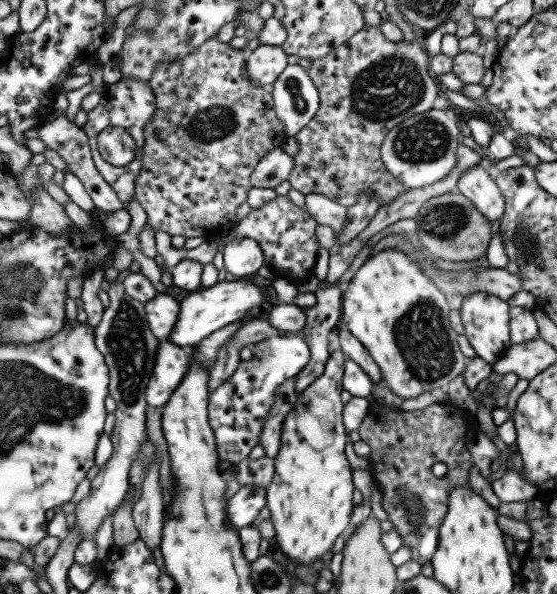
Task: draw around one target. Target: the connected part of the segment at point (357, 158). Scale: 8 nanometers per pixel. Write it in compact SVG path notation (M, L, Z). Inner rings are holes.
M364 24L346 42L311 61L306 72L318 92L318 108L309 123L294 135L297 153L292 156L293 169L287 178L291 188L303 195L322 194L346 207L353 206L359 194L373 196L379 207L391 204L399 194L403 194L407 188L387 172L380 159L380 146L394 125L433 109L439 85L429 70L430 59L420 40L405 42L402 38L393 43L386 40L377 27Z

